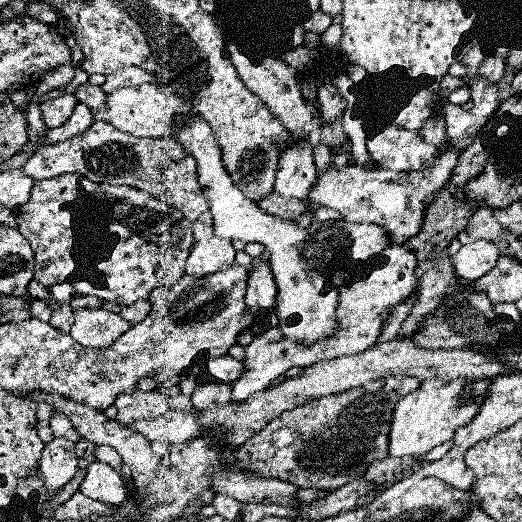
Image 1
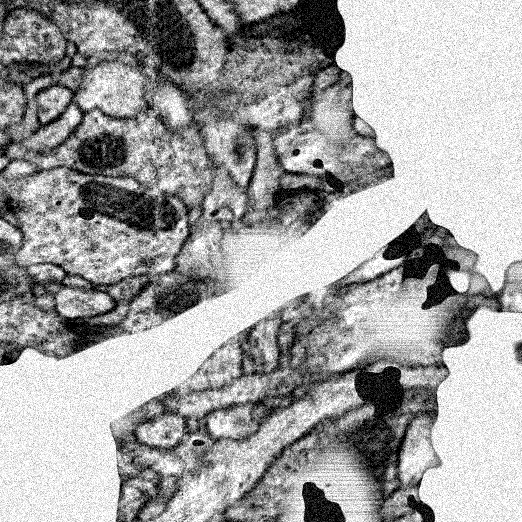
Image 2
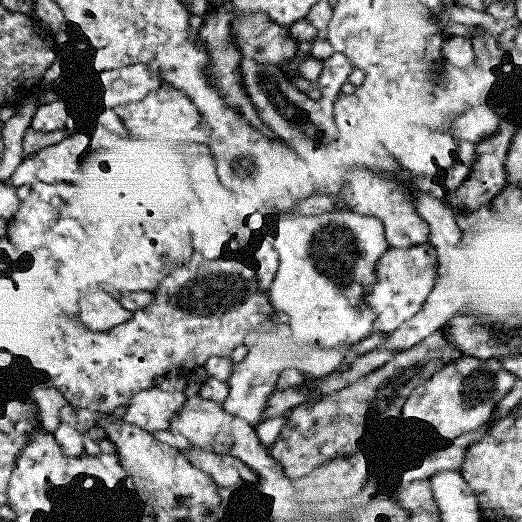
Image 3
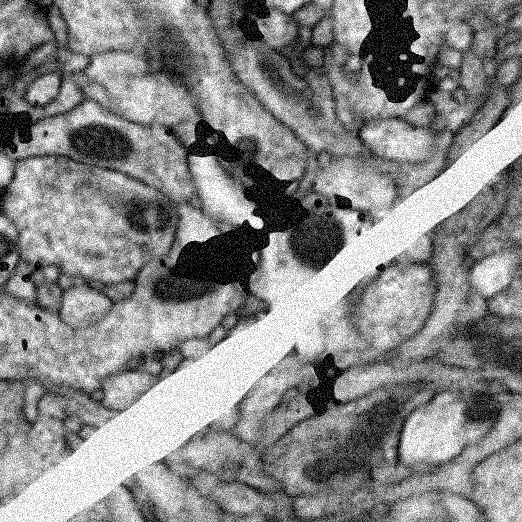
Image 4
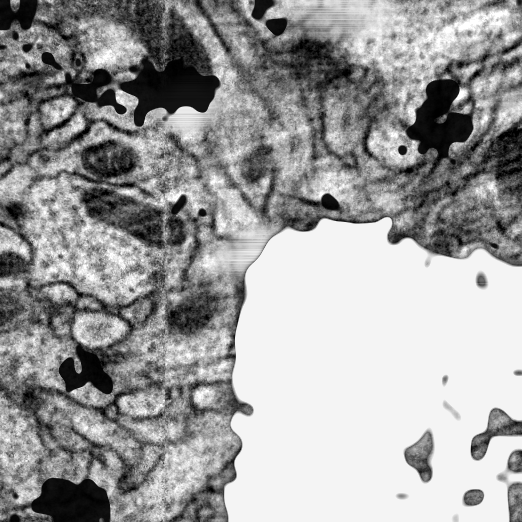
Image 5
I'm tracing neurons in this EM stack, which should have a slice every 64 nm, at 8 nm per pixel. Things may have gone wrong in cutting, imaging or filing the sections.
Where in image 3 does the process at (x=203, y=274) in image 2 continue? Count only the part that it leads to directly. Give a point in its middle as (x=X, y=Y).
(x=211, y=238)

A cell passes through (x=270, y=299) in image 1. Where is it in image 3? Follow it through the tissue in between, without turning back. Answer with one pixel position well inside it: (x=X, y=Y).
(x=267, y=262)

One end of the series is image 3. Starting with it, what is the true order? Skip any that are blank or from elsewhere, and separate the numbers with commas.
3, 4, 1, 5, 2

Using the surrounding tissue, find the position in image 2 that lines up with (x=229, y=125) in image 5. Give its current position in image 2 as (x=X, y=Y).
(x=216, y=103)

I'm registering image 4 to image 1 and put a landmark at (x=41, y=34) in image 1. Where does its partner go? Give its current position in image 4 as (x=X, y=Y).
(x=25, y=12)

